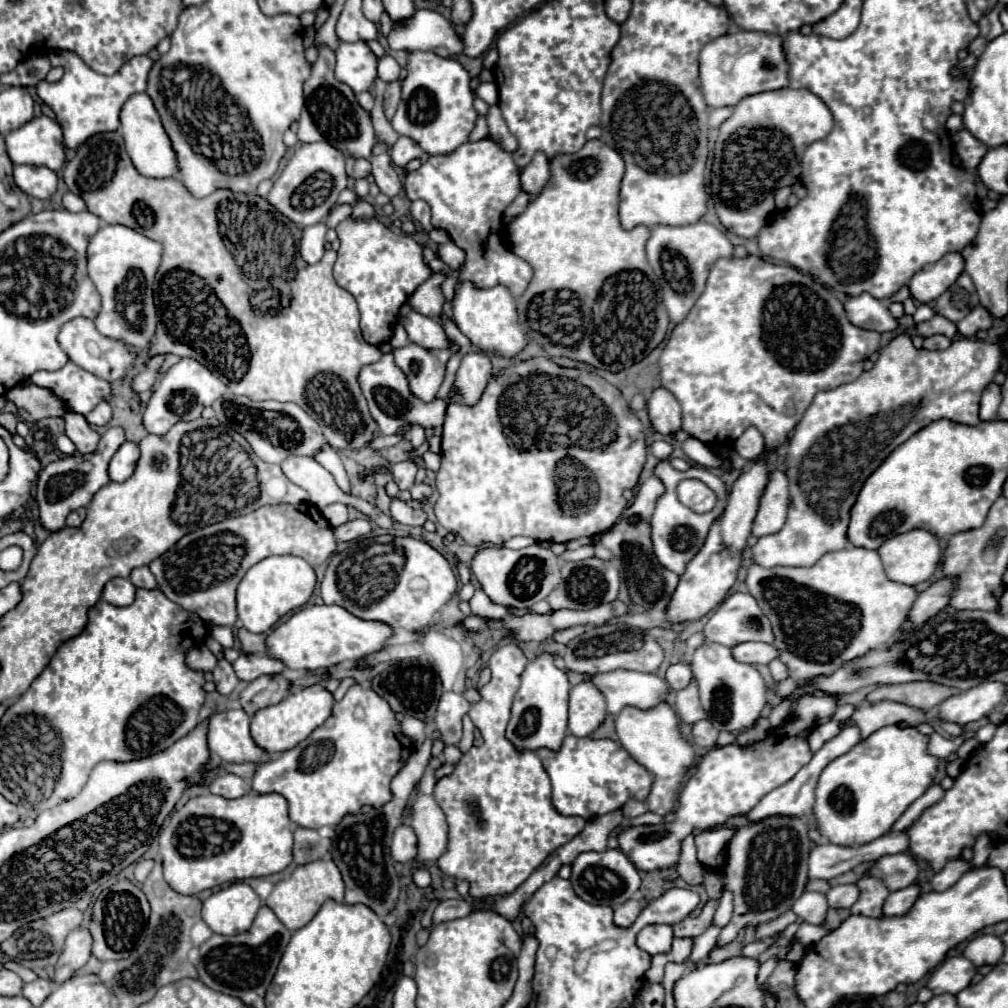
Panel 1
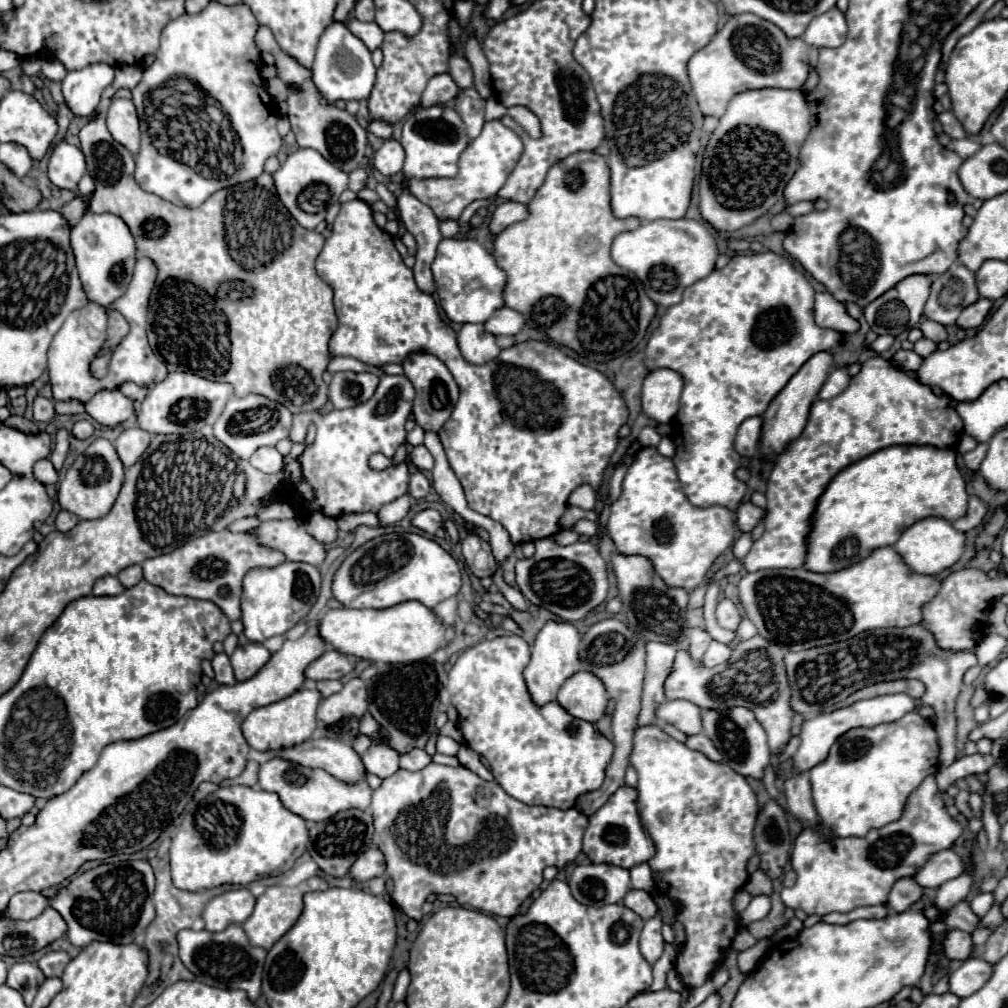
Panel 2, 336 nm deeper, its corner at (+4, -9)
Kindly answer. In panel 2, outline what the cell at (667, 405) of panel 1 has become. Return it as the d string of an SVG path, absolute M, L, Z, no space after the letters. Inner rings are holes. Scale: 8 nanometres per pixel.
M653 370L643 382L643 412L657 424L669 424L679 410L683 380L673 370Z

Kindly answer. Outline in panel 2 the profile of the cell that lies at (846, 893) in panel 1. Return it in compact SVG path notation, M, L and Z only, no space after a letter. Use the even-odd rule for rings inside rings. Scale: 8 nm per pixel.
M901 878L893 884L887 898L887 906L893 912L903 912L911 904L915 904L921 898L921 894L923 894L923 888L919 884L915 884L911 878Z

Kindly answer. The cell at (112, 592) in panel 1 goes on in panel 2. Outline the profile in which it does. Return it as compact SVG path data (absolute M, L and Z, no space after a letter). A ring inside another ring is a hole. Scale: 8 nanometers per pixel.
M105 576L99 578L93 586L93 596L119 596L125 588L121 586L121 582L115 576Z

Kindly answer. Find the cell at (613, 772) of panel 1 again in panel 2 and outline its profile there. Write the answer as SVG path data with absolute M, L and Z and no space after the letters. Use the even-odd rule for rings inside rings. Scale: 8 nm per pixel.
M521 636L483 640L457 658L449 672L447 690L451 694L453 706L459 712L459 728L463 732L465 744L489 760L495 780L509 796L521 800L523 804L543 804L569 810L575 806L575 800L581 794L601 788L605 768L613 756L613 744L603 734L599 734L593 724L573 718L557 702L549 702L543 708L533 706L523 680L523 670L527 664L529 646Z

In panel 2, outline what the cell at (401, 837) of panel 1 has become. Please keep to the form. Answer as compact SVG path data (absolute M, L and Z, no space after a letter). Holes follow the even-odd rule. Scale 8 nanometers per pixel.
M377 846L367 848L351 868L351 876L359 882L367 882L383 874L385 874L385 854Z

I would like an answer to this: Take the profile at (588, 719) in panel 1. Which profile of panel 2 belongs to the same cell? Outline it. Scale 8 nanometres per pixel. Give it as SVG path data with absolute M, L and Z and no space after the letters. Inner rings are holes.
M591 672L573 674L557 694L557 702L575 718L595 724L607 706L605 686Z

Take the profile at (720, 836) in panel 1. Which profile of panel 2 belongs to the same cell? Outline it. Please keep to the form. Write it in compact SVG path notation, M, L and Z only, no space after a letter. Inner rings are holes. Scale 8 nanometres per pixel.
M657 724L637 726L629 764L639 774L639 816L657 848L657 854L649 860L649 866L655 872L657 888L679 904L677 920L685 926L687 932L687 940L677 956L675 970L687 988L697 988L703 986L709 974L719 966L739 928L739 916L733 910L733 896L745 886L745 864L755 854L753 826L759 812L757 798L745 778L737 776L733 768L729 768L727 764L711 762L705 754L689 750L685 744L665 734Z

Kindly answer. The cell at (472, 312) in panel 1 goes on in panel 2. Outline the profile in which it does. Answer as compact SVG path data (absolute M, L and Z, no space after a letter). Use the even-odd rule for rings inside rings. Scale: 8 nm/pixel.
M443 238L431 270L441 308L451 322L483 324L505 304L501 300L501 292L505 290L505 272L495 264L493 256L471 238Z

